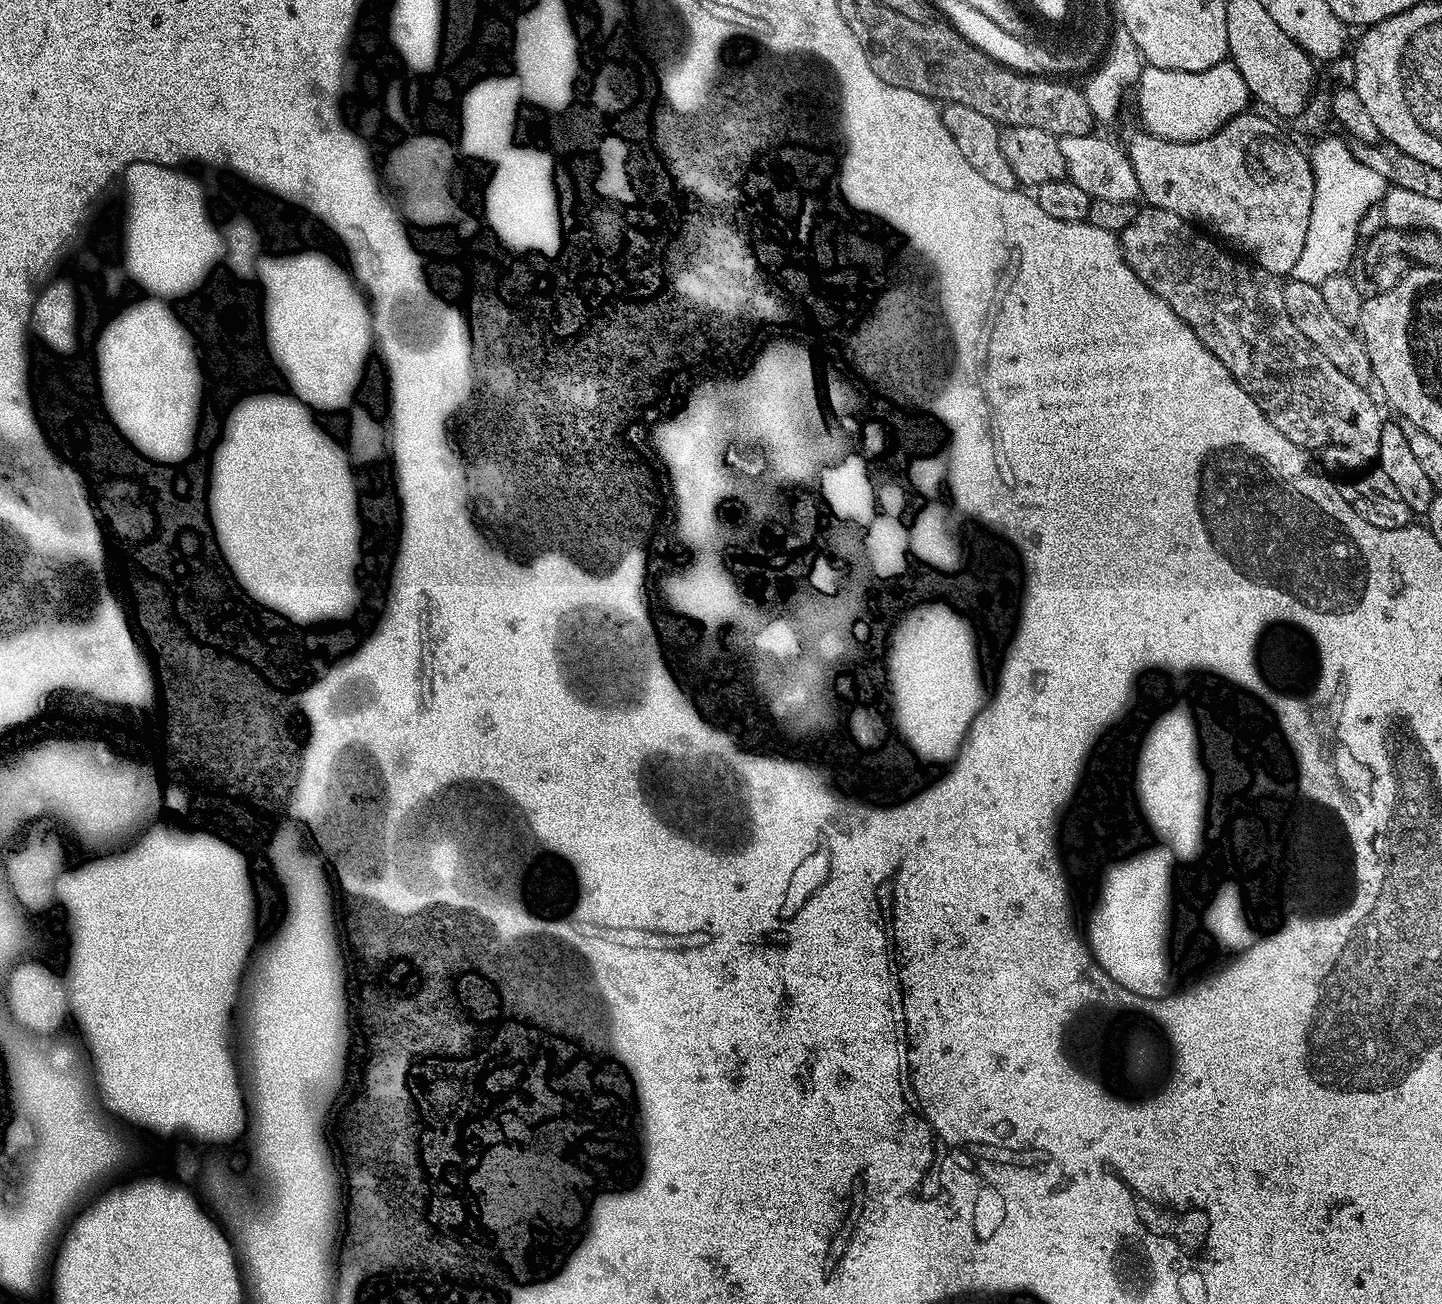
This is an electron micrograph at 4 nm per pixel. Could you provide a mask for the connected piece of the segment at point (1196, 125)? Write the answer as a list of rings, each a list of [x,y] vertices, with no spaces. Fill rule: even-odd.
[[[1232,62],[1210,66],[1210,70],[1201,72],[1170,70],[1170,74],[1160,74],[1160,68],[1156,68],[1156,84],[1160,84],[1160,96],[1166,96],[1166,112],[1172,112],[1174,140],[1178,142],[1213,136],[1226,122],[1249,107],[1247,84]]]

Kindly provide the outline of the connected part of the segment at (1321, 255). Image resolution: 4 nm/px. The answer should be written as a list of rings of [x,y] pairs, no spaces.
[[[1326,135],[1319,137],[1321,140],[1313,146],[1312,152],[1310,148],[1314,174],[1314,206],[1310,210],[1310,230],[1306,230],[1306,246],[1290,273],[1291,279],[1317,286],[1326,278],[1347,269],[1352,255],[1355,252],[1357,255],[1358,252],[1356,235],[1360,232],[1364,215],[1381,203],[1390,187],[1382,174],[1370,170],[1370,166],[1363,164],[1355,151],[1348,149],[1349,141],[1343,135]]]

